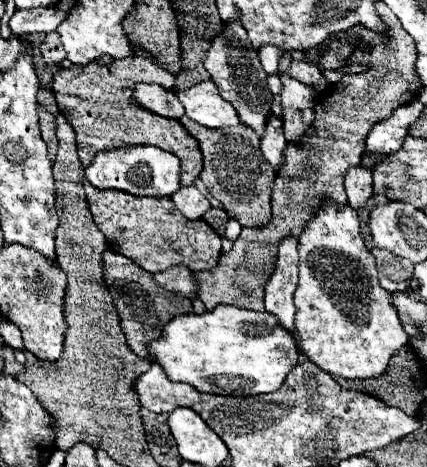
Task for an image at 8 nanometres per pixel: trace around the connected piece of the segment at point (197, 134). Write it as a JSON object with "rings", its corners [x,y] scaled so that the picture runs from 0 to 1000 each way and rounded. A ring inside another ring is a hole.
{"rings":[[[422,251],[431,276],[464,302],[478,332],[478,366],[468,383],[482,392],[492,418],[520,435],[520,443],[562,473],[562,482],[618,482],[632,469],[632,405],[646,366],[609,328],[609,298],[576,268],[492,276],[445,251]]]}

